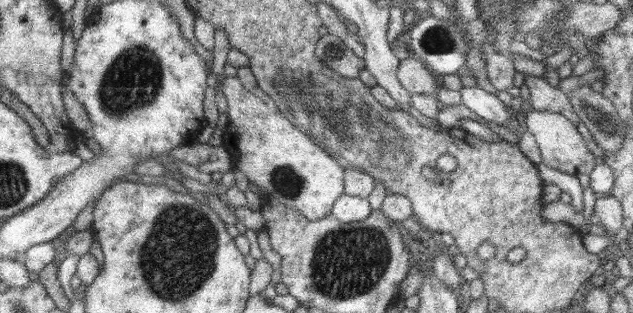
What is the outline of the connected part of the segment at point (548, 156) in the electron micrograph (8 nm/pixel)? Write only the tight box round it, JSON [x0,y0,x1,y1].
[523,109,595,176]

